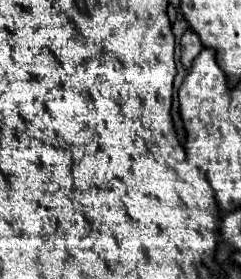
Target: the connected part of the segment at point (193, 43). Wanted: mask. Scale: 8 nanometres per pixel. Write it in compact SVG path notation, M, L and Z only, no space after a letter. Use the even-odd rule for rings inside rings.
M187 30L181 38L181 64L185 66L185 70L189 70L193 58L203 50L201 40L197 38L197 34L193 30Z

